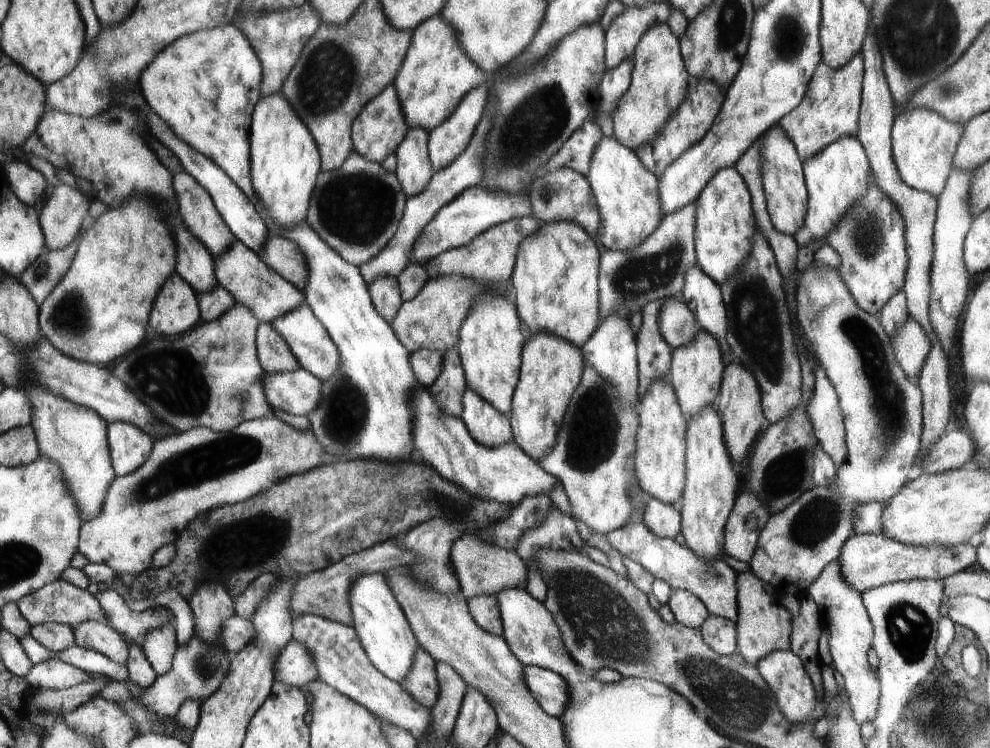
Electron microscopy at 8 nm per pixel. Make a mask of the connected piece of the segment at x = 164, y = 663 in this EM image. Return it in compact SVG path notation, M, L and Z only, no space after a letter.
M171 626L158 629L155 636L149 636L147 647L150 659L158 676L164 676L172 670L179 649L177 629Z

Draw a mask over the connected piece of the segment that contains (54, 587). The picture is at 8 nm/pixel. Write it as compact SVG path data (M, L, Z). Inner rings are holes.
M64 579L51 582L38 592L24 597L19 602L19 605L23 615L33 627L44 623L64 623L65 625L77 627L79 624L89 620L99 620L111 625L101 607L100 599L96 596L95 589L84 590Z

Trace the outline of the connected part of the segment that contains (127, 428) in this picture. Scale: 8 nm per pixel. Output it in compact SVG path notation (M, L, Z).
M124 421L109 423L111 455L116 474L128 476L140 470L155 449L154 436L139 426Z

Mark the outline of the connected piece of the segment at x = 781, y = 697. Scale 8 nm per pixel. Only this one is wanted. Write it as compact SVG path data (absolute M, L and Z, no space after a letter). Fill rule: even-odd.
M781 650L770 653L758 662L757 669L763 675L763 679L771 686L781 713L788 721L803 723L818 720L818 718L812 718L816 704L818 704L816 694L814 694L814 686L810 682L810 676L808 676L802 660L796 656L795 650Z

